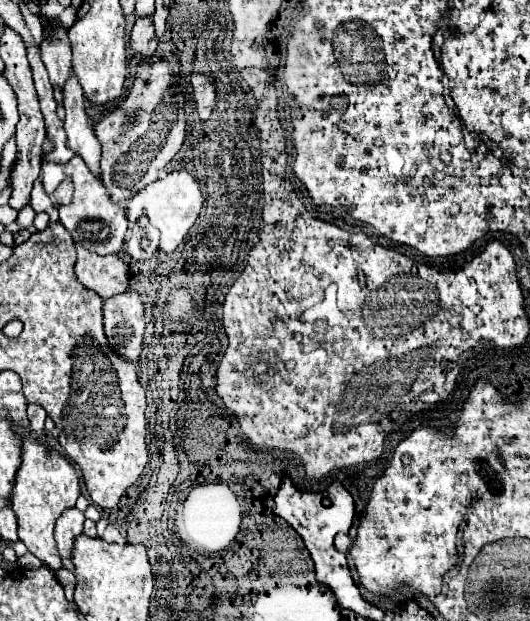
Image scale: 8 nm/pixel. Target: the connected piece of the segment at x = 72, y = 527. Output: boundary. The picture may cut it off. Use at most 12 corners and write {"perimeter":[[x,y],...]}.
{"perimeter":[[67,509],[55,525],[63,559],[71,559],[73,541],[83,533],[85,515]]}

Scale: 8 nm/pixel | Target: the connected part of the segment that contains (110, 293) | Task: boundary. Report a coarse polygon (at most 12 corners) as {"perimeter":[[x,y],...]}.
{"perimeter":[[77,245],[77,279],[103,301],[129,289],[119,255]]}

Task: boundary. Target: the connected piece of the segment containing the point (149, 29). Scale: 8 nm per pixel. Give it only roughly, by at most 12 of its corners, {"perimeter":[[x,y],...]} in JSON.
{"perimeter":[[139,17],[131,31],[131,51],[149,61],[159,41],[153,17]]}

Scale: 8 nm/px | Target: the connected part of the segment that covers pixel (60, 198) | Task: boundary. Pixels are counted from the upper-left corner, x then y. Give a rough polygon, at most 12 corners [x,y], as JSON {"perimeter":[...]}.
{"perimeter":[[66,178],[55,189],[53,197],[59,205],[71,203],[74,188]]}

